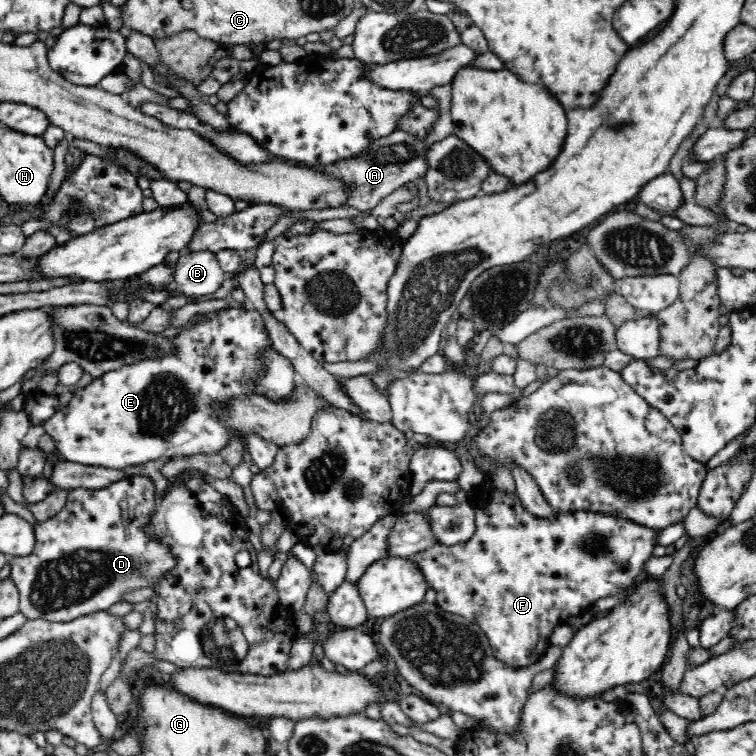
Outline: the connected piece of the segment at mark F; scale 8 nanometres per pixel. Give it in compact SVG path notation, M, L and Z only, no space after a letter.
M486 477L482 486L476 485L466 493L472 494L464 496L464 501L468 501L472 505L472 509L476 512L476 530L474 530L474 536L466 542L458 542L452 546L444 545L439 541L430 546L428 550L422 550L414 556L408 556L408 559L412 559L412 562L416 563L416 566L420 567L426 581L428 581L429 588L433 588L437 592L436 603L442 610L462 616L468 620L477 624L488 637L491 644L494 656L498 660L506 663L510 667L514 668L526 668L529 664L536 664L547 651L549 647L548 638L554 628L560 628L560 625L568 625L571 623L575 616L590 615L593 616L597 612L596 601L600 598L606 598L606 596L614 596L614 594L627 593L630 588L634 588L636 584L642 582L647 576L643 572L643 564L650 558L653 548L658 545L655 544L656 535L660 534L660 531L653 528L646 528L645 526L632 523L622 519L620 517L612 516L610 513L594 513L588 512L588 510L575 511L570 513L556 513L553 518L550 519L538 519L532 515L532 513L526 512L526 509L522 506L520 500L518 500L517 493L510 495L504 491L498 491L496 488L492 488L489 484L491 482L490 477Z

